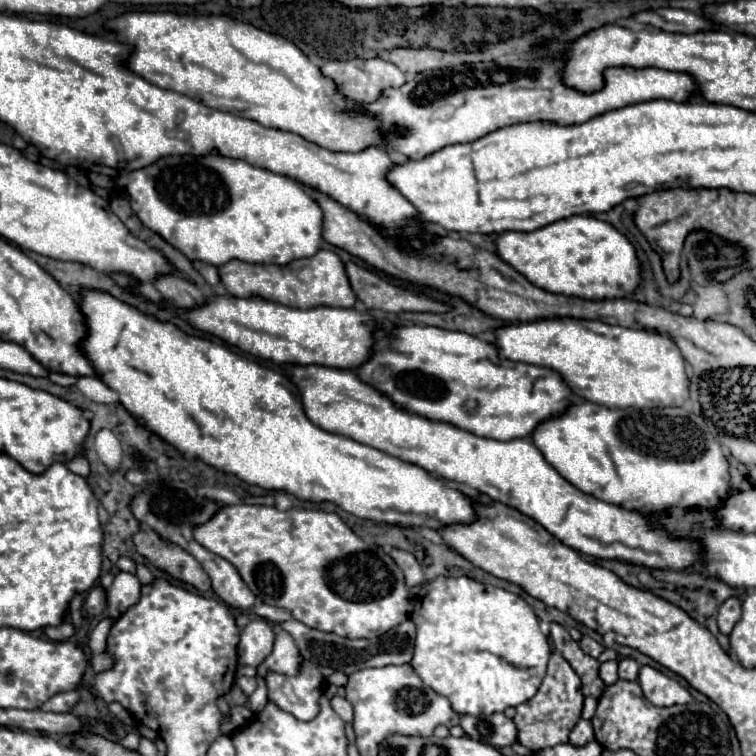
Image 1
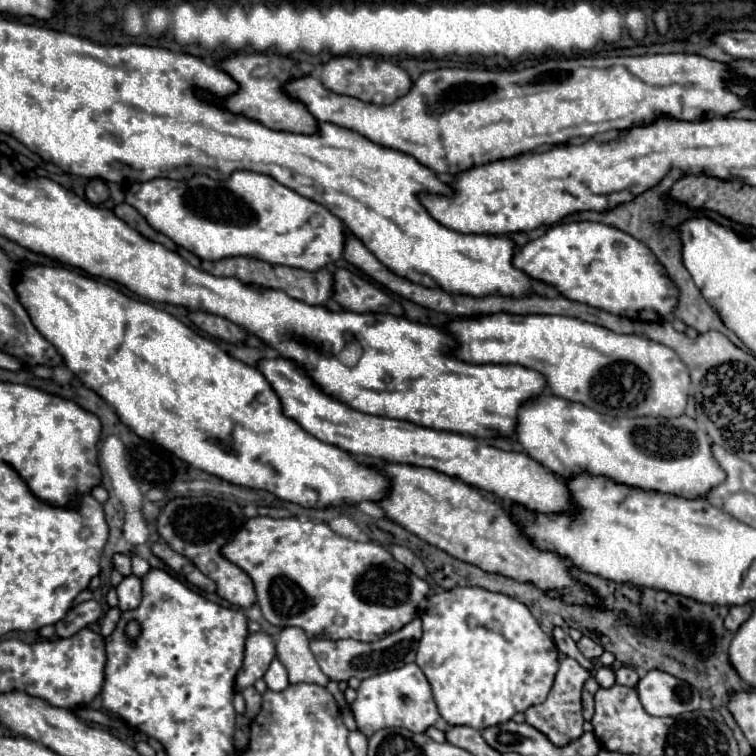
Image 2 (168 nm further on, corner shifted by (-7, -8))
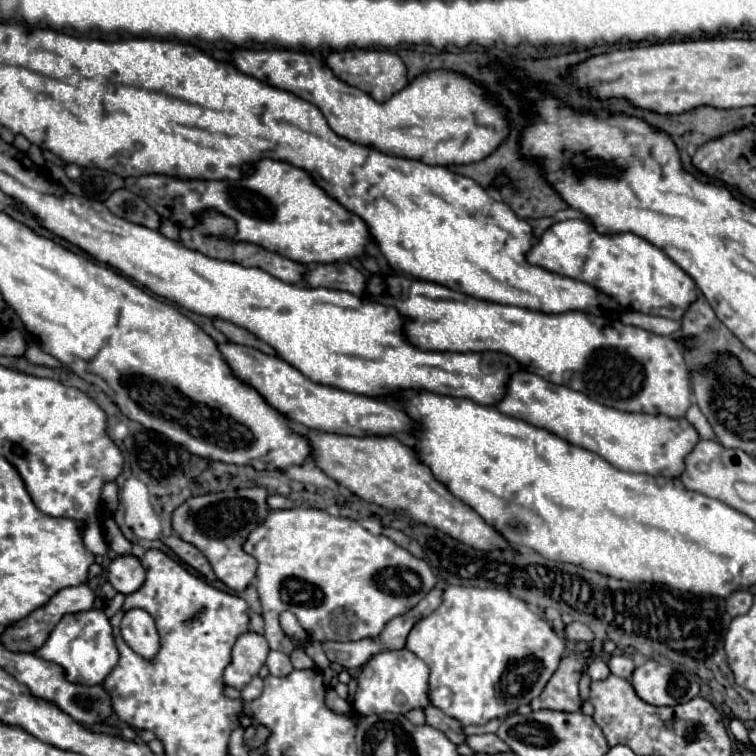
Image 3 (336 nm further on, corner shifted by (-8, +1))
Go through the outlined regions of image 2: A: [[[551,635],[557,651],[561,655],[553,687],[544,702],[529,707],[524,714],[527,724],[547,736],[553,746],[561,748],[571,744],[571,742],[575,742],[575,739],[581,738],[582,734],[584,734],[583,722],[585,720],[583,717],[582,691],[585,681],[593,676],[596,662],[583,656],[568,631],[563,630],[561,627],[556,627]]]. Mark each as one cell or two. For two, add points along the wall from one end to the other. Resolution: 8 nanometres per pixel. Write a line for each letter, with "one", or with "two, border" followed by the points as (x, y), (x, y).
A: two, border (561, 656), (572, 657), (581, 666), (588, 668), (592, 672)

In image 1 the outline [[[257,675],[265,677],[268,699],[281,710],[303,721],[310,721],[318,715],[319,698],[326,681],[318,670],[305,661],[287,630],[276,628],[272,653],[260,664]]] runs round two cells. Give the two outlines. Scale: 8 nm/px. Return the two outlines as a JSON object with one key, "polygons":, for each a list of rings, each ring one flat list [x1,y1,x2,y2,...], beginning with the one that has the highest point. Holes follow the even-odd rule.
{"polygons":[[[276,628,272,653,260,664,257,675,265,676,273,671,285,676,299,674,305,658,300,654,294,639,287,630]],[[308,661,303,662,297,675,285,676,269,671,264,677,269,701,276,703,281,710,303,721,310,721,318,715,319,698,326,681]]]}

